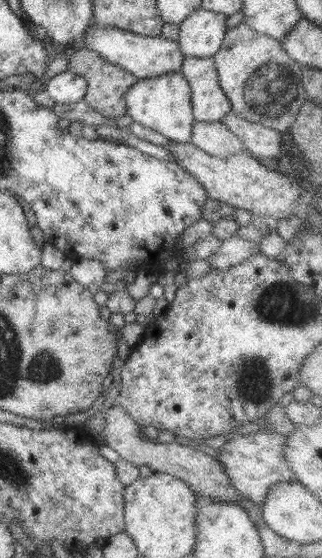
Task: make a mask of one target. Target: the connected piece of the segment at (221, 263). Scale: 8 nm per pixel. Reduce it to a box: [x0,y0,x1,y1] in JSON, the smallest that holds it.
[205,236,264,270]

